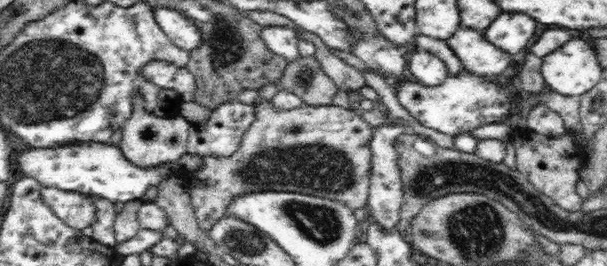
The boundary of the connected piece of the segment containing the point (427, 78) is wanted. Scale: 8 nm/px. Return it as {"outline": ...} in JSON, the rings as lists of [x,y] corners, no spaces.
{"outline":[[[418,50],[407,58],[407,72],[413,81],[417,81],[421,85],[435,87],[441,85],[449,77],[445,62],[433,53]]]}

